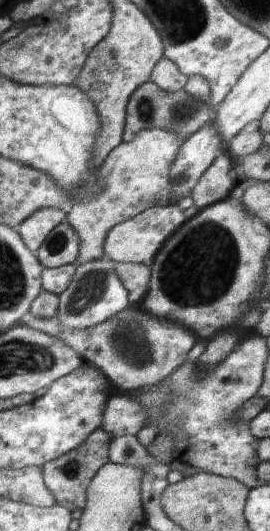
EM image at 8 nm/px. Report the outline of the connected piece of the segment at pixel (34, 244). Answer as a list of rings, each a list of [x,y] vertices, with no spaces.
[[[41,207],[18,227],[18,233],[25,246],[36,254],[47,235],[66,219],[67,212],[57,207]]]

